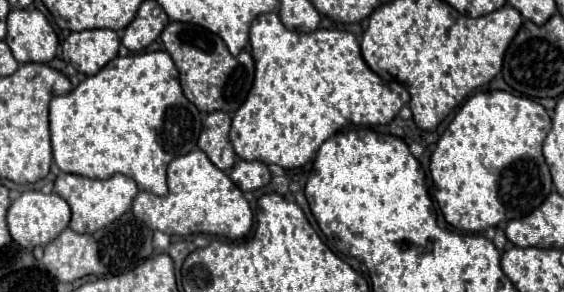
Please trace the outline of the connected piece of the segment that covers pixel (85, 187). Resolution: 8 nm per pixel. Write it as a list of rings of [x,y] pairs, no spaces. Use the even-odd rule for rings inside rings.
[[[60,173],[54,181],[54,193],[60,195],[72,209],[70,229],[76,233],[94,233],[126,213],[126,209],[132,205],[134,197],[138,193],[138,187],[136,187],[134,179],[120,175],[120,173],[112,175],[108,179],[90,179],[90,177],[82,177],[82,175]]]

